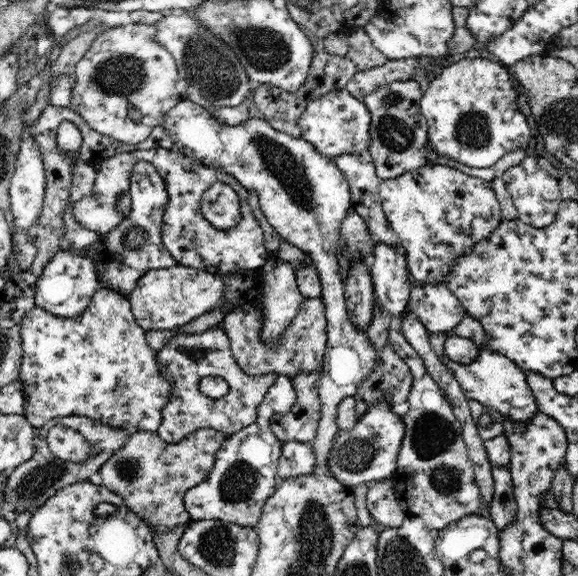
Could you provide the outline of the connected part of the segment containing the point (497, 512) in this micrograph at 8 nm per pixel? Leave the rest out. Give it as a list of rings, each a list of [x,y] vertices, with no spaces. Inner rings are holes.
[[[493,466],[492,477],[495,490],[490,507],[484,512],[497,529],[503,531],[516,520],[515,516],[517,516],[517,503],[510,467]]]

